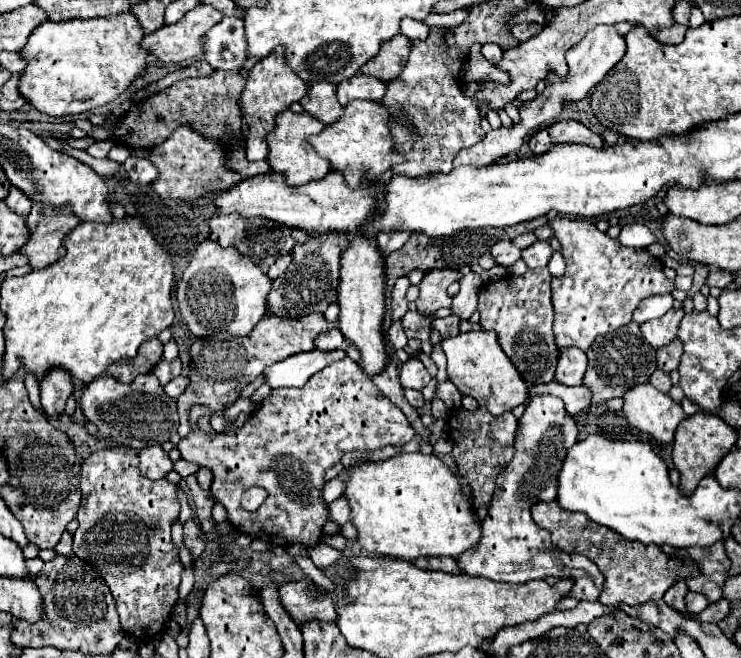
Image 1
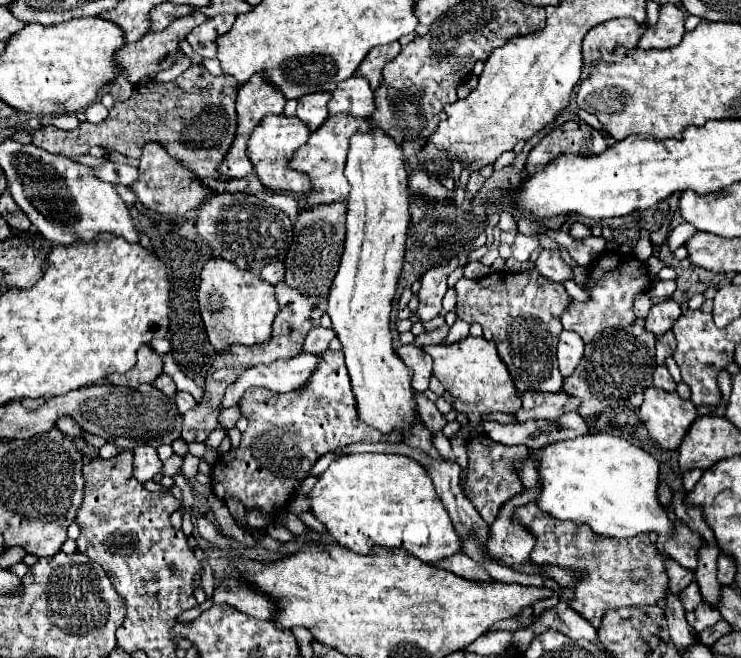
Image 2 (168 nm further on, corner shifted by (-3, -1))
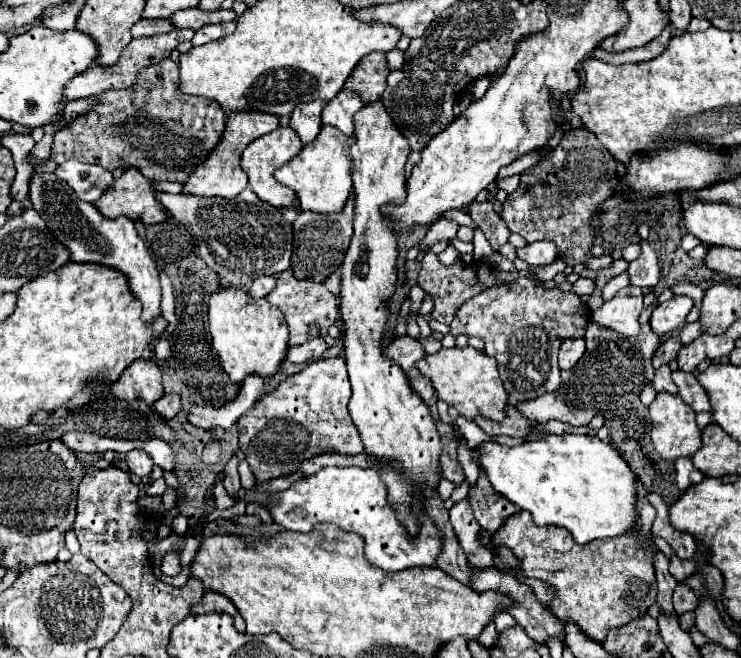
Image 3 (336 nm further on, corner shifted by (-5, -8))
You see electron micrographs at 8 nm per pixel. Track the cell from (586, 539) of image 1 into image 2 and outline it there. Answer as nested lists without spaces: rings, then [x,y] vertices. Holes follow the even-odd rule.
[[[526,504],[514,510],[514,516],[520,524],[524,524],[534,536],[536,536],[536,546],[532,550],[532,562],[536,564],[558,564],[562,568],[584,568],[588,570],[588,578],[578,582],[574,590],[574,600],[572,608],[582,614],[594,628],[600,626],[600,620],[606,610],[616,610],[616,608],[628,608],[628,606],[644,606],[644,604],[656,604],[658,600],[666,598],[668,594],[668,574],[664,566],[664,558],[660,558],[656,546],[650,542],[648,536],[640,534],[630,540],[616,540],[616,538],[596,538],[588,526],[576,526],[574,522],[560,522],[548,514],[542,514],[542,510],[536,504]]]

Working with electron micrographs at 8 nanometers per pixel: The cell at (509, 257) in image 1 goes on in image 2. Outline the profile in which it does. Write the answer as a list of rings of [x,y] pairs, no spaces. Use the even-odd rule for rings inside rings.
[[[518,234],[514,244],[512,244],[512,256],[518,260],[518,262],[526,262],[528,256],[532,254],[532,250],[538,248],[538,240],[534,236],[524,236],[524,234]]]

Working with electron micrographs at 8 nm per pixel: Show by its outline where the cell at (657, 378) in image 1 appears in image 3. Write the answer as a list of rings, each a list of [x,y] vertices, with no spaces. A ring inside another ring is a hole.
[[[662,365],[660,369],[656,369],[656,375],[652,379],[652,387],[660,393],[660,391],[668,391],[668,393],[678,393],[674,381],[672,381],[672,371],[668,365]]]

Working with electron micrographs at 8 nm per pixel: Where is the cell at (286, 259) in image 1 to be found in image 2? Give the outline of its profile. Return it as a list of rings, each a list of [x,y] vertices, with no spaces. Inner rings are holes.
[[[270,262],[268,266],[264,266],[260,278],[270,282],[272,286],[276,286],[276,282],[280,282],[284,278],[284,264],[282,262]]]

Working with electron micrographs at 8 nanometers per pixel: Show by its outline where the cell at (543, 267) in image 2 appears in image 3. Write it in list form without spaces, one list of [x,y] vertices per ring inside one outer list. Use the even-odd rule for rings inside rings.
[[[580,277],[580,279],[574,283],[574,289],[572,289],[572,291],[582,297],[582,295],[592,295],[592,293],[594,293],[594,287],[596,287],[596,285],[594,285],[592,279]]]

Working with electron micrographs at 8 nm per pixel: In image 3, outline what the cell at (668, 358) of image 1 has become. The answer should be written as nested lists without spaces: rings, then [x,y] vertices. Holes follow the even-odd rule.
[[[674,333],[674,335],[670,335],[666,341],[662,341],[662,345],[656,349],[656,353],[654,353],[654,357],[652,357],[654,367],[658,369],[658,367],[670,363],[672,359],[676,359],[680,347],[682,347],[682,343],[680,343],[678,333]]]

